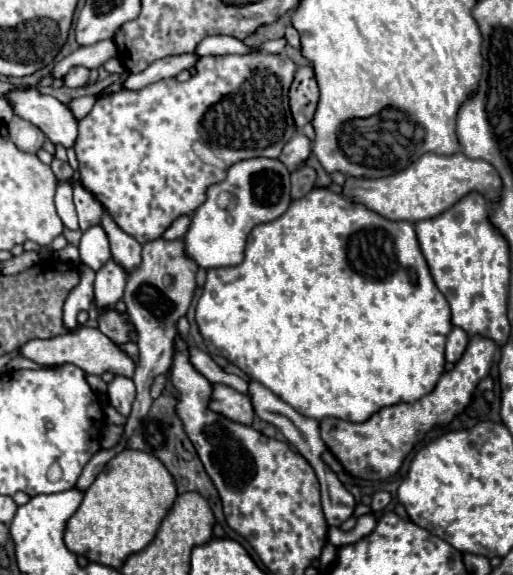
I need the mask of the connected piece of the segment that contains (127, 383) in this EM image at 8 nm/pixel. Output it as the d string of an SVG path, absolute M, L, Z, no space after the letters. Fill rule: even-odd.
M114 377L114 381L108 385L108 397L110 405L124 417L130 415L132 411L132 401L136 397L136 387L132 379L128 377Z

